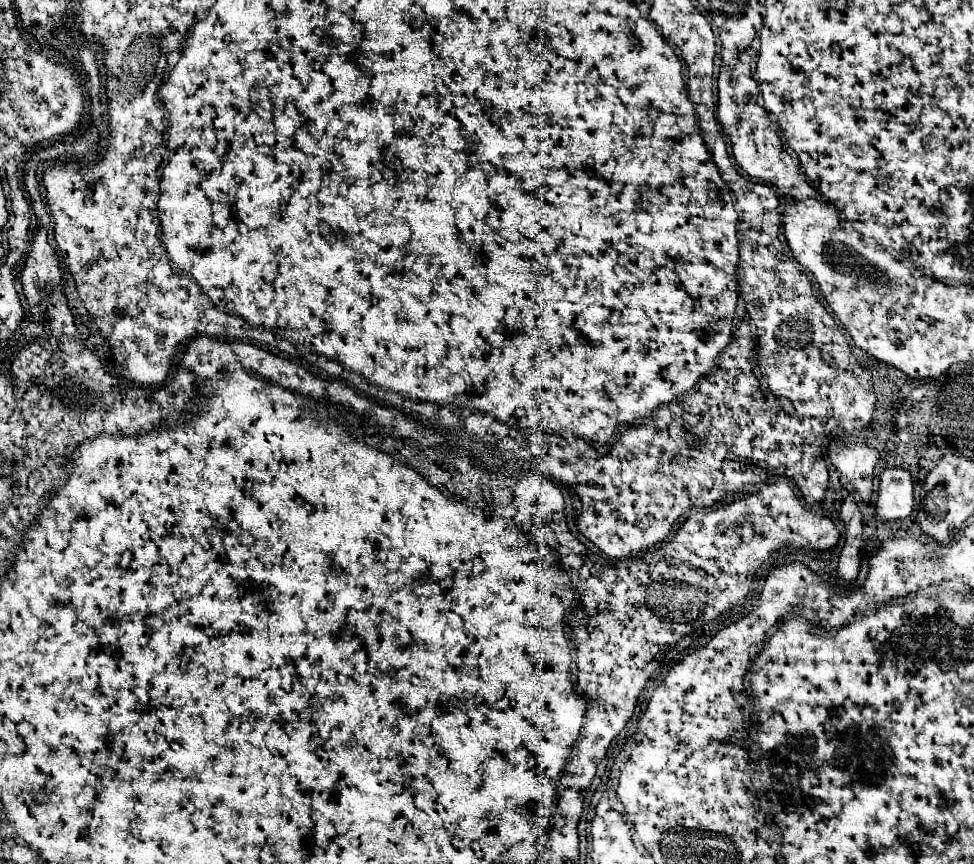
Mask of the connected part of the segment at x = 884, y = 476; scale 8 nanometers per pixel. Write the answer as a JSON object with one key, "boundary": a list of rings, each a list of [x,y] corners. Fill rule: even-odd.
{"boundary":[[[888,468],[880,474],[876,500],[878,520],[904,520],[914,510],[914,478],[906,468]]]}

